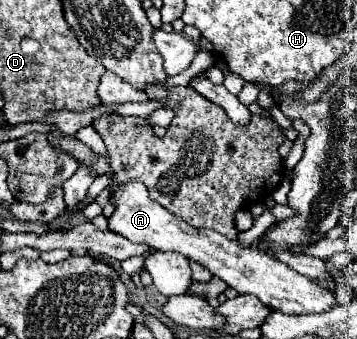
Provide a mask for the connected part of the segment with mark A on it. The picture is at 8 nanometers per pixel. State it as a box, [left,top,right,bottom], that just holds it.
[109,183,335,315]

